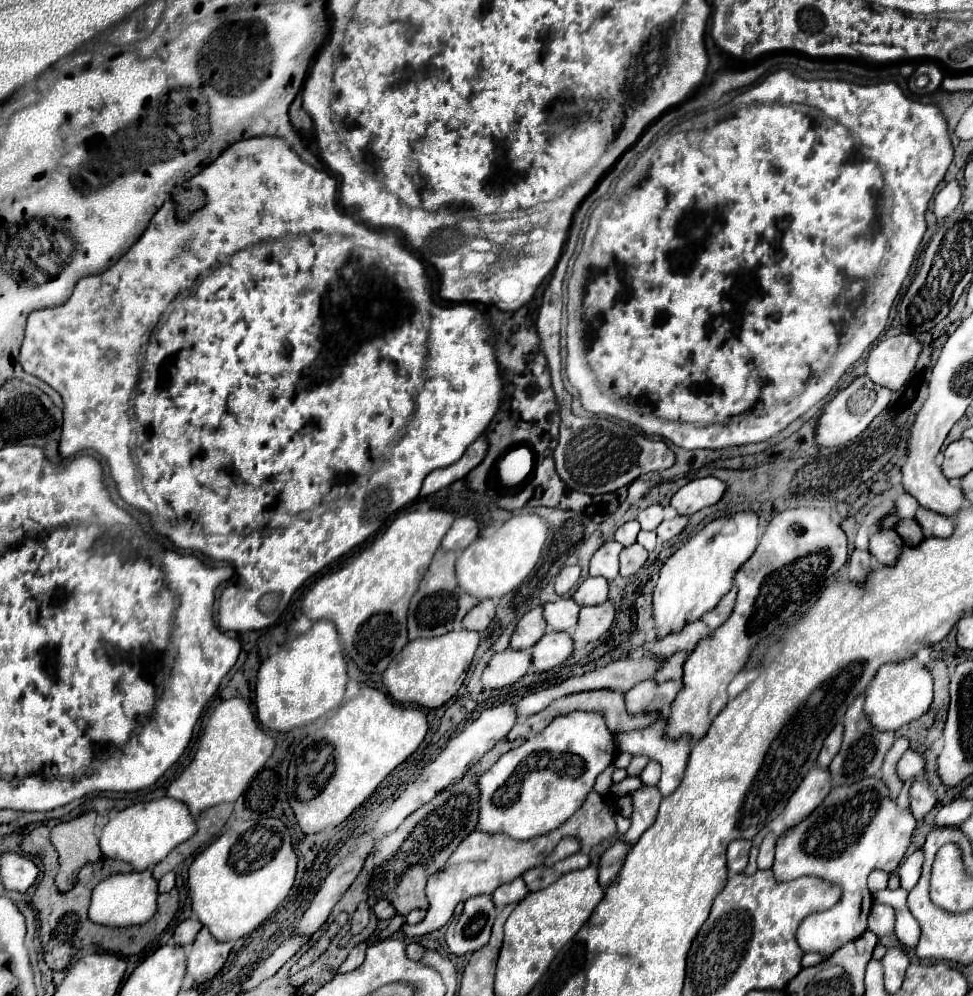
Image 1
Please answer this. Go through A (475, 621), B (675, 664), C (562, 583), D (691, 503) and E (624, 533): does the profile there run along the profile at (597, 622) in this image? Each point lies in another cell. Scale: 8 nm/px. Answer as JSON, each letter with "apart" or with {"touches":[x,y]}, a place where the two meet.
{"A":"apart","B":"apart","C":"apart","D":"apart","E":"apart"}

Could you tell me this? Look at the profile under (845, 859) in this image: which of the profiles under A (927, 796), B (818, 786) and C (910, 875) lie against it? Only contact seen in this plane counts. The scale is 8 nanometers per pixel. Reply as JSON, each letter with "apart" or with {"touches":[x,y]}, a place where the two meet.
{"A":{"touches":[912,815]},"B":{"touches":[807,814]},"C":{"touches":[899,862]}}

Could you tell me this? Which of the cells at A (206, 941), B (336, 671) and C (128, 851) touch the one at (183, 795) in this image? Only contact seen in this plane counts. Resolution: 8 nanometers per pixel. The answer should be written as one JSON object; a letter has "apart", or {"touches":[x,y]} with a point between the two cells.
{"A":"apart","B":{"touches":[259,723]},"C":{"touches":[184,804]}}

